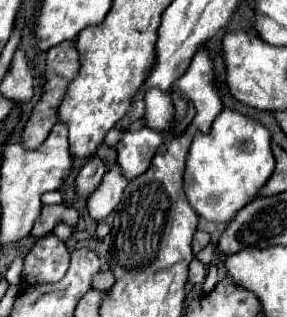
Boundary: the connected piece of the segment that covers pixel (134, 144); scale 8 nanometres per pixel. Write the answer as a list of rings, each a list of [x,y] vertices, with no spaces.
[[[148,126],[126,132],[118,142],[118,166],[126,178],[136,178],[150,166],[156,150],[162,144],[162,132]]]

